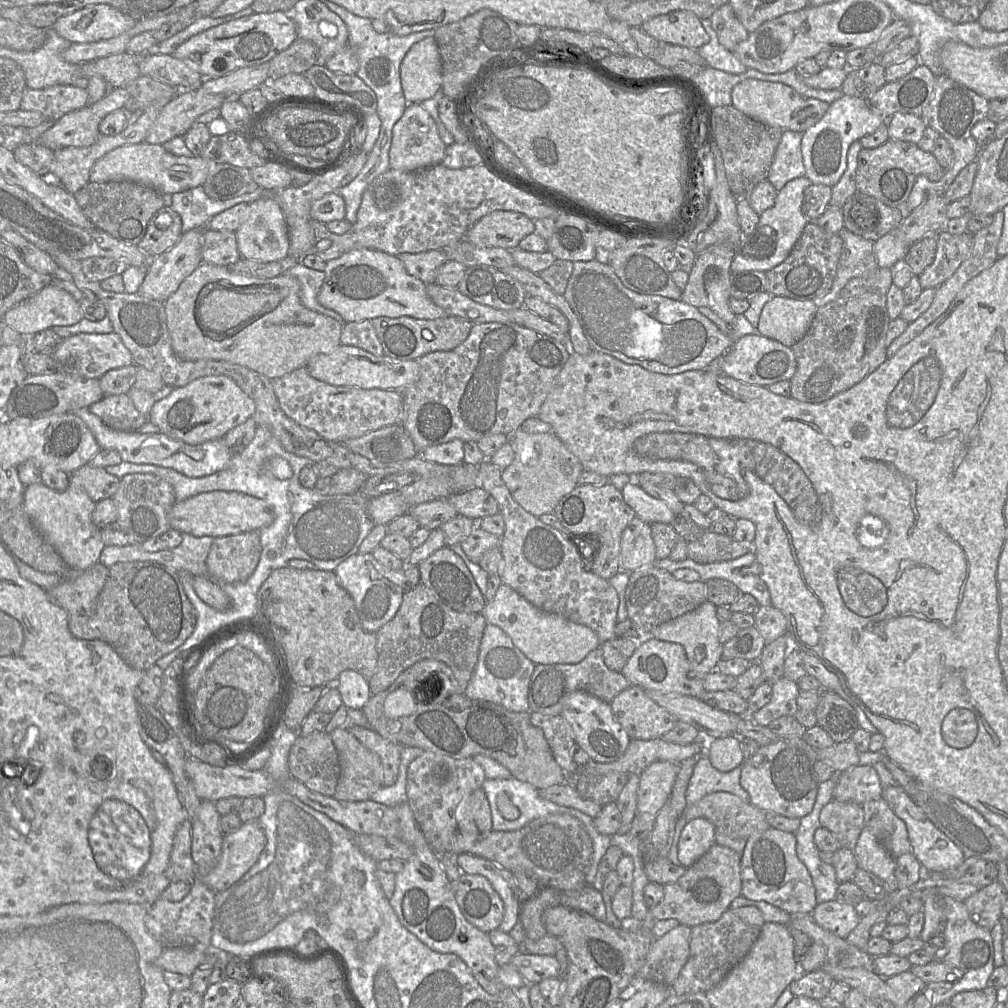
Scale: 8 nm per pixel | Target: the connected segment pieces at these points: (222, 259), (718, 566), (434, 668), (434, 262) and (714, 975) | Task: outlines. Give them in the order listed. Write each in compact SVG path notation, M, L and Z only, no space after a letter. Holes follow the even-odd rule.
M204 230L202 235L202 261L204 263L227 267L239 261L240 258L236 232Z
M752 550L728 561L702 564L690 558L673 561L668 557L657 559L655 565L670 573L680 568L693 569L704 582L713 578L728 580L737 586L741 593L755 597L760 606L772 605L768 586L761 578L761 566Z
M433 659L416 662L404 670L386 690L371 695L361 711L366 716L372 730L384 739L402 747L417 747L453 759L473 758L476 755L487 756L506 767L513 777L530 783L537 789L545 789L567 781L568 775L554 759L543 731L531 723L529 711L513 712L499 704L473 700L468 698L465 693L459 693L457 681L451 669L444 662ZM397 689L409 690L416 702L416 708L408 716L388 718L384 714L384 701L390 693Z
M444 250L404 253L395 256L401 259L410 275L418 278L426 285L435 283L438 268L448 261Z
M743 906L730 907L718 920L691 927L689 957L671 991L676 995L706 993L716 986L748 954L764 923L757 907Z

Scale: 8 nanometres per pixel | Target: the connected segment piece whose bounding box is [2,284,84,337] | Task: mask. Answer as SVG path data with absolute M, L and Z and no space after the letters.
M55 285L43 288L8 310L2 320L24 337L57 326L70 326L84 317L80 302Z

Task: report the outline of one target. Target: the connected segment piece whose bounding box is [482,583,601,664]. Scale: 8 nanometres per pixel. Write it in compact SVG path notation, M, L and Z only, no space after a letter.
M503 583L498 587L494 597L486 602L482 613L487 623L500 627L514 645L535 664L576 664L601 645L597 634L591 628L559 614L536 608Z

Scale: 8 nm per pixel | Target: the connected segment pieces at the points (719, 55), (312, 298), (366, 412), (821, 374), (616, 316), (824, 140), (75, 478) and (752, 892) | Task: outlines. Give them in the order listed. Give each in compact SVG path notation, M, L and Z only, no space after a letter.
M703 19L701 23L710 36L710 41L697 52L706 61L707 66L731 74L744 73L748 68L719 43L717 34L712 28L711 19Z
M299 262L297 265L290 268L287 273L300 282L301 302L306 308L331 317L342 325L346 324L343 317L339 313L325 308L317 300L317 295L325 279L324 271L307 268Z
M306 367L271 381L284 413L330 441L344 443L402 420L403 396L399 390L334 386L314 378Z
M877 267L867 275L850 279L831 302L818 307L806 334L791 348L797 368L789 380L790 396L803 402L822 402L862 381L888 357L885 336L890 317L887 310L887 292L893 283L894 268Z
M597 260L573 262L564 297L576 314L592 351L662 374L707 369L739 338L758 332L743 314L737 314L730 325L731 333L725 334L695 306L628 289L610 264Z
M842 95L830 104L825 115L803 132L801 151L806 177L812 184L826 184L833 187L847 167L848 150L852 142L872 134L887 120L872 109L862 98Z
M89 463L72 472L69 480L81 487L94 502L111 498L120 484L120 478Z
M770 827L760 835L749 837L741 855L741 879L743 897L765 901L790 915L810 915L817 905L810 873L796 854L794 833Z

